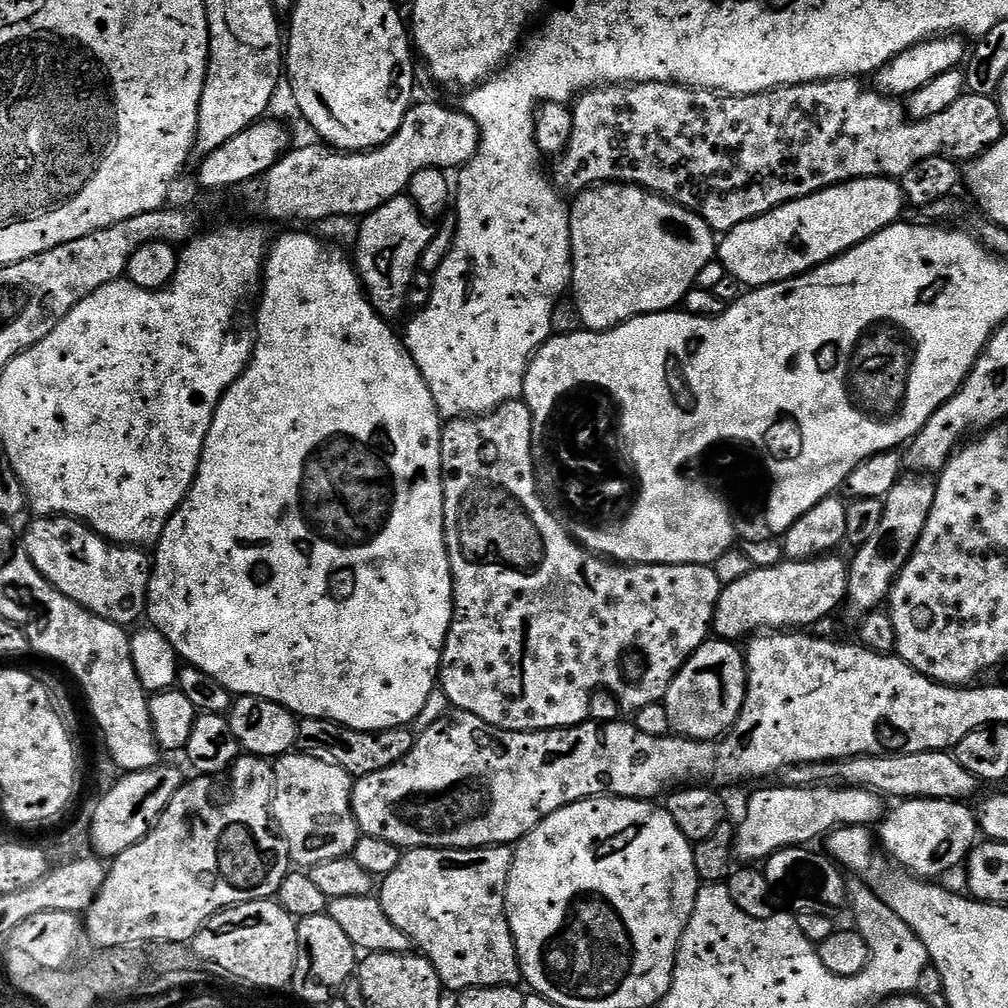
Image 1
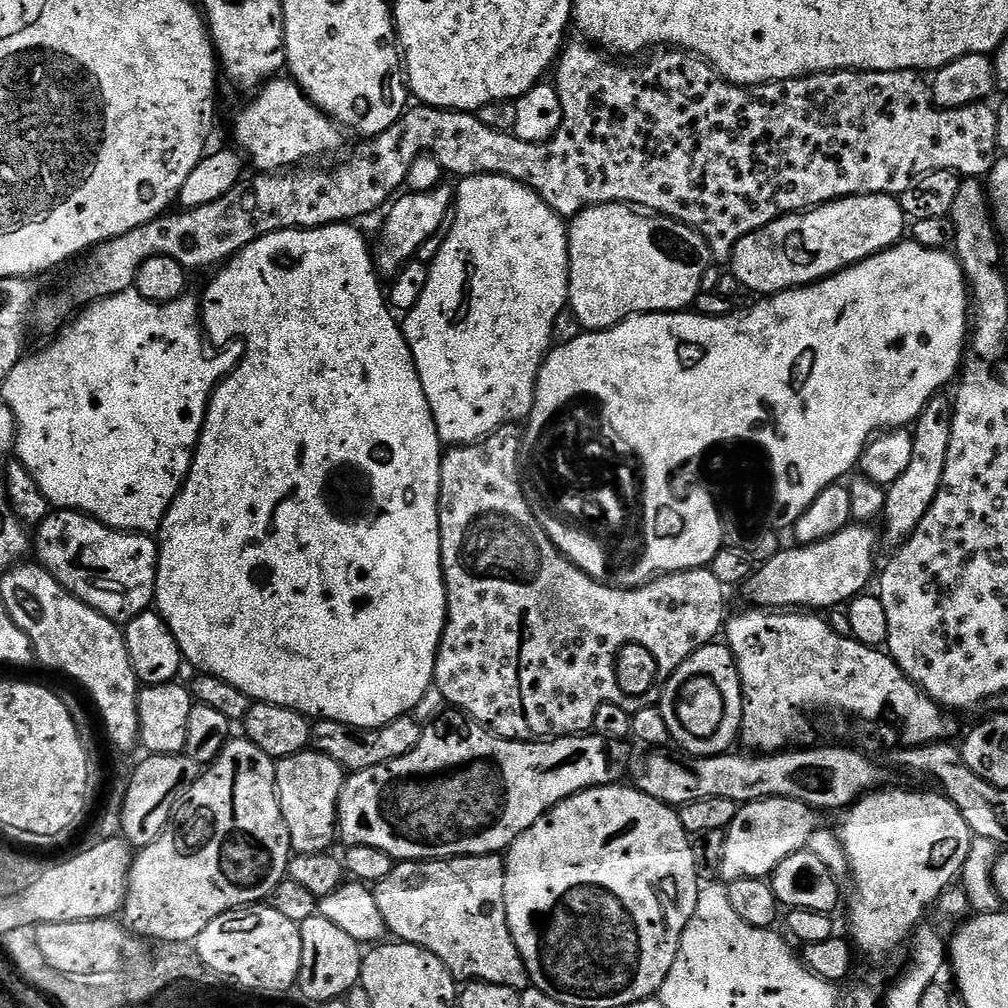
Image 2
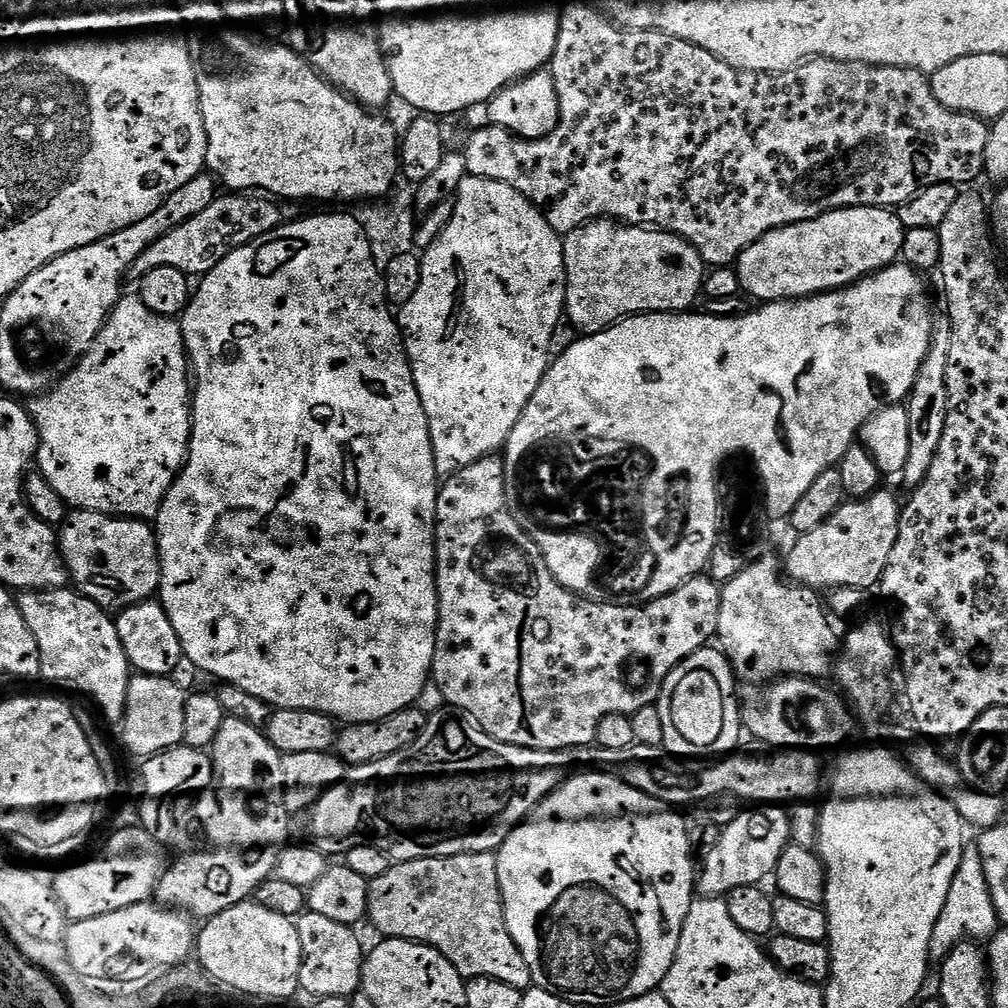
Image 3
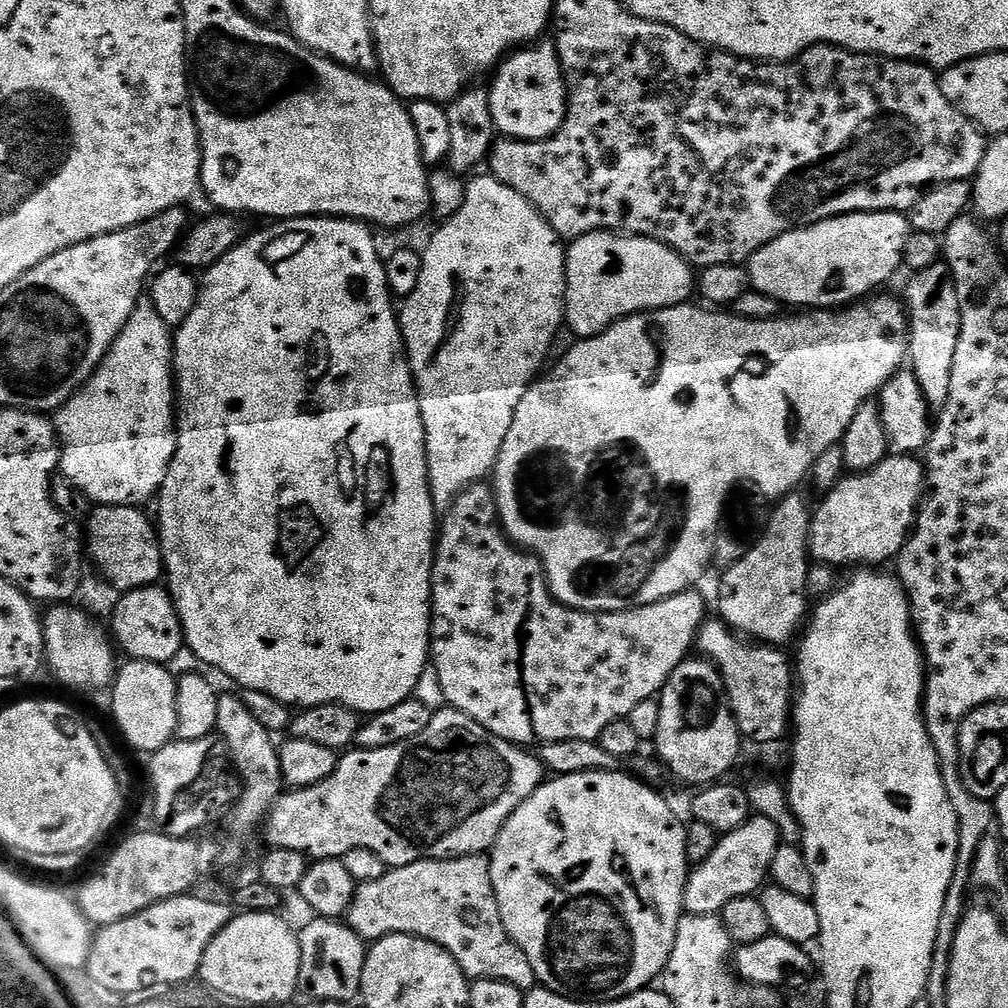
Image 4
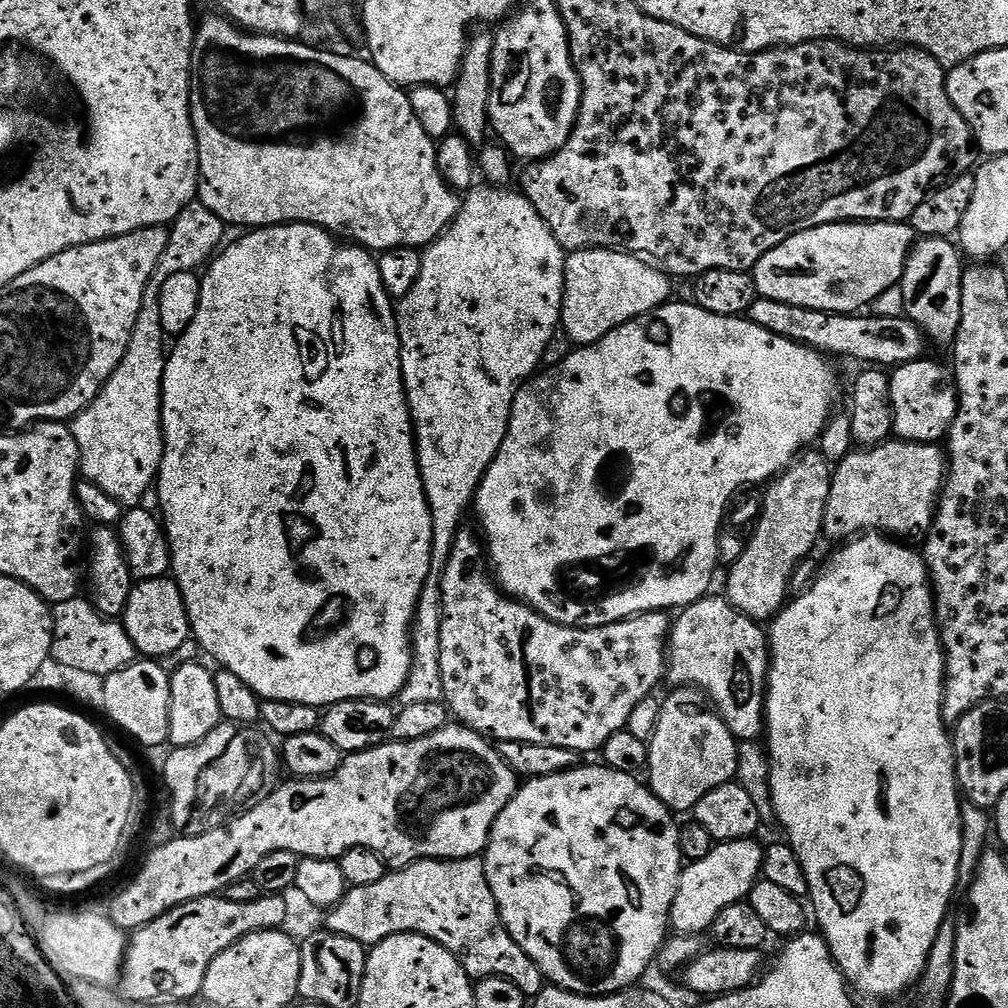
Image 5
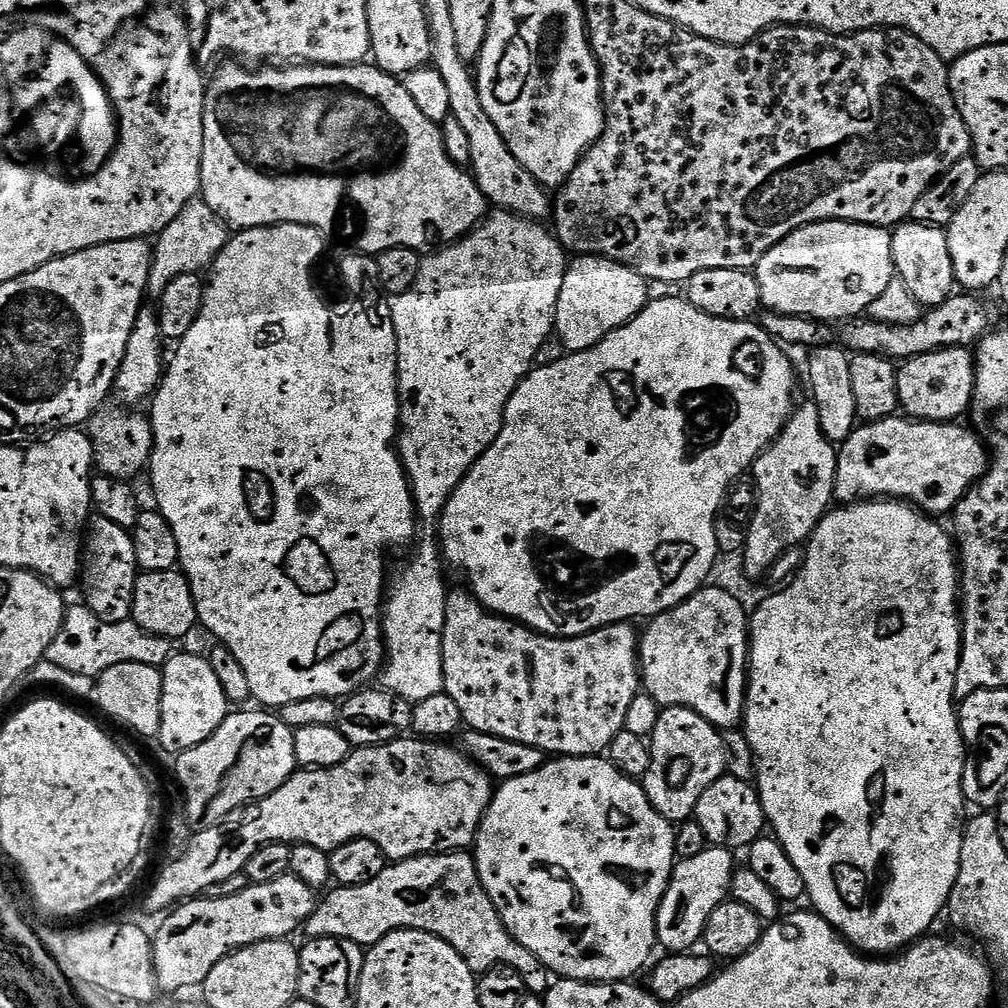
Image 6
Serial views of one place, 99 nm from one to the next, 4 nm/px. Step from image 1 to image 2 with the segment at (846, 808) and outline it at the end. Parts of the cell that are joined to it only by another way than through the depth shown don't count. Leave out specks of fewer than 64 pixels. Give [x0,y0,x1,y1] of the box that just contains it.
[719,798,821,882]

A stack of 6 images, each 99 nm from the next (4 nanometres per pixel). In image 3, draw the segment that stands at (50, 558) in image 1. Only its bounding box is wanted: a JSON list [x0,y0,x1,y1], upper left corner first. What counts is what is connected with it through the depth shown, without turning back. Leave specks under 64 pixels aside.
[58,510,160,610]

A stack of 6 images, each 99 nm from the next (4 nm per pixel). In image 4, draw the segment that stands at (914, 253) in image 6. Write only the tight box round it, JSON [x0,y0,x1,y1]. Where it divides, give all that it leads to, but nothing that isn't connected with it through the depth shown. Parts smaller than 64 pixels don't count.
[903,263,962,410]

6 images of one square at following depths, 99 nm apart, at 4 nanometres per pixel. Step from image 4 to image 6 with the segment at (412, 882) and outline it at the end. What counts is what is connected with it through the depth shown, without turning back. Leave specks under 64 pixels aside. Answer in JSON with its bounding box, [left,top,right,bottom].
[303,851,550,997]

